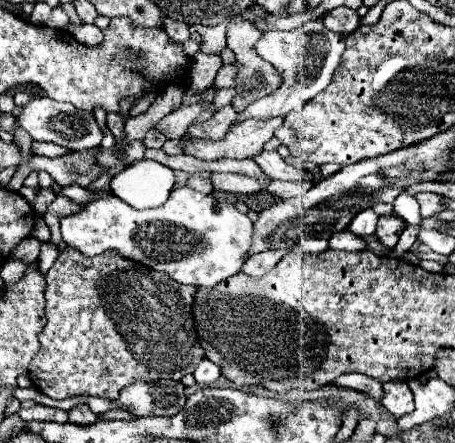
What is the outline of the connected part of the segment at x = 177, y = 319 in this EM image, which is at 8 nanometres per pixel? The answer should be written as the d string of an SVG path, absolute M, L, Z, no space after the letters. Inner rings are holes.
M68 246L48 270L46 282L48 286L44 294L48 324L42 332L44 338L40 338L40 352L30 362L30 380L34 388L50 398L62 400L90 394L116 400L122 388L138 380L180 380L182 376L192 374L204 358L204 350L198 342L190 316L196 292L194 286L178 284L162 272L154 274L152 270L146 270L146 266L138 266L138 262L122 258L122 254L114 254L114 250L86 258Z

